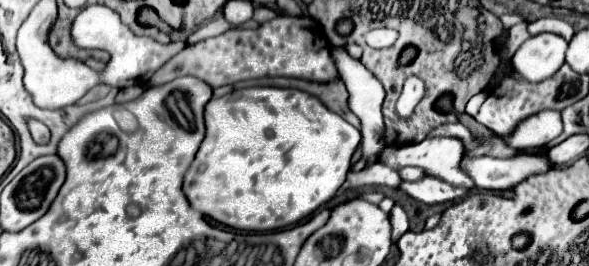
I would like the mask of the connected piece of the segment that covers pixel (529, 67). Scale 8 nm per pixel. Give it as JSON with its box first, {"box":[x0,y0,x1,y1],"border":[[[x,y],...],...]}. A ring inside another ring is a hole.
{"box":[513,33,567,83],"border":[[[541,33],[529,37],[513,55],[513,69],[527,81],[539,83],[553,77],[565,63],[567,41],[555,33]]]}

